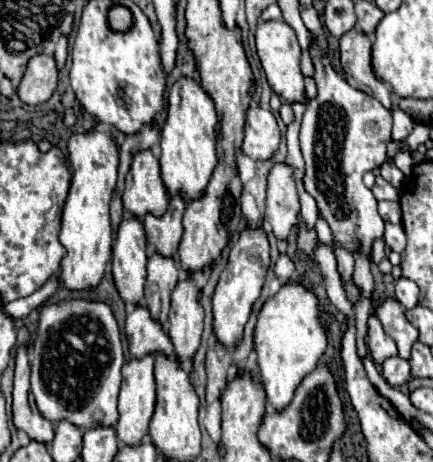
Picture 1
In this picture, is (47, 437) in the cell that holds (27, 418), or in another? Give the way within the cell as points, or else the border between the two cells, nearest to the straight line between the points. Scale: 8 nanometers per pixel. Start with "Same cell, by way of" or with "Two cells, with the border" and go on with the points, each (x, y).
Same cell, by way of (32, 431)

